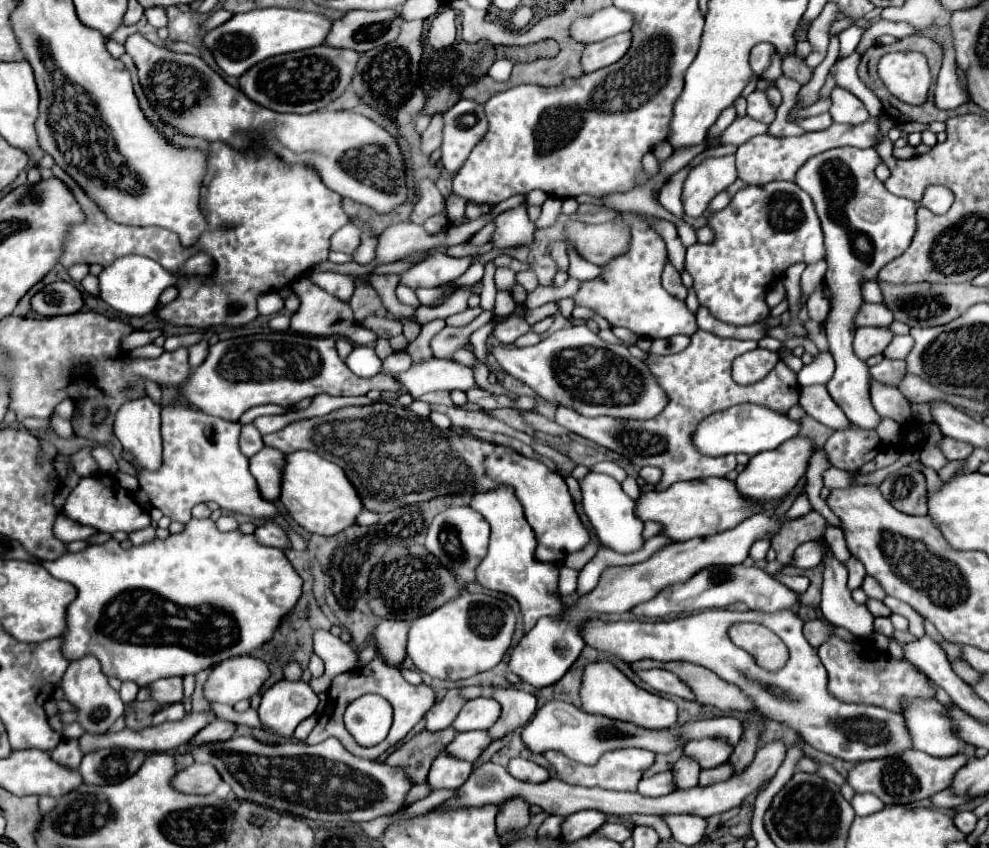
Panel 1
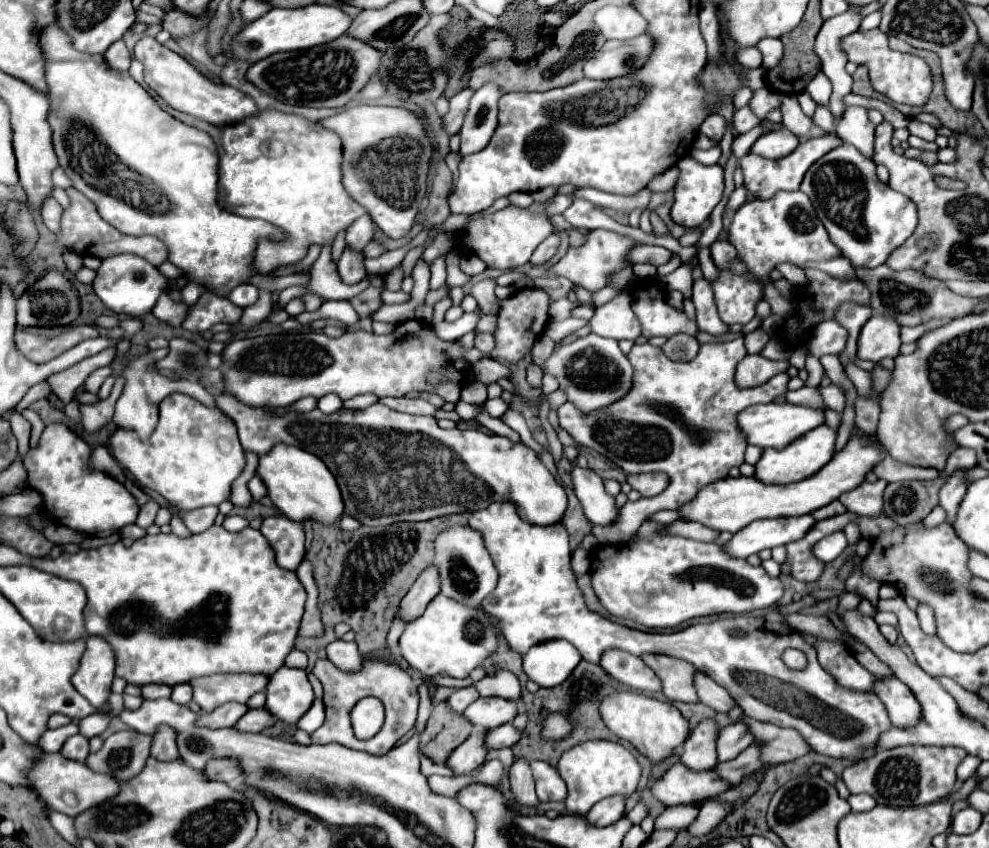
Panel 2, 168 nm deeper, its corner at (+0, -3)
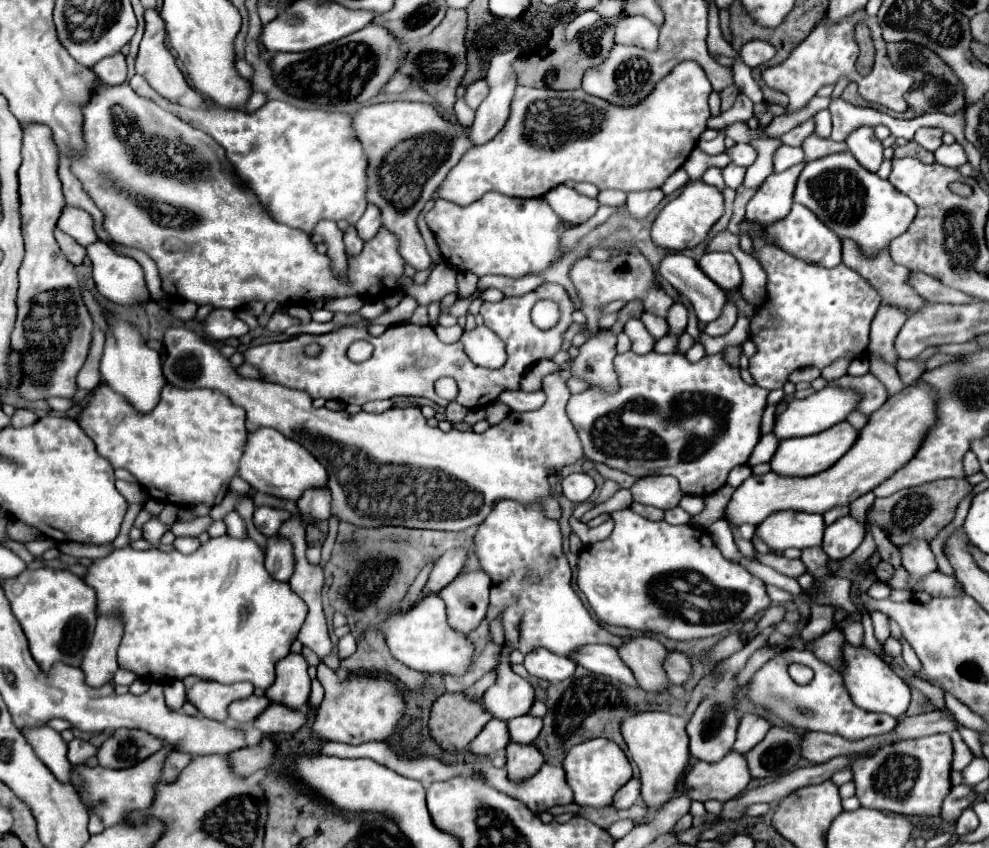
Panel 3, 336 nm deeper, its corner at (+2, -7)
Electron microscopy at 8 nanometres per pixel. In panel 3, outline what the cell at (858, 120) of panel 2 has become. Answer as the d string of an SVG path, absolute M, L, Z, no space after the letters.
M856 128L856 132L850 132L850 136L846 138L848 150L854 154L854 158L868 168L870 172L876 172L880 168L882 162L882 142L874 136L874 128Z

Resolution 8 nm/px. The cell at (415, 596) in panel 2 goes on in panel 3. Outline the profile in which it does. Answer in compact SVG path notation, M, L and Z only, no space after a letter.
M462 548L450 550L450 552L446 552L444 556L440 556L440 558L434 562L432 570L430 570L428 582L426 582L426 586L422 588L422 596L438 594L448 582L454 580L454 576L460 574L464 562L466 562L466 552L464 552Z

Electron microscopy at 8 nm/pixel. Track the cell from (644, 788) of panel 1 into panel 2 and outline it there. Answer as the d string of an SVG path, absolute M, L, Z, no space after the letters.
M674 764L662 780L652 786L652 796L664 802L666 806L676 804L694 804L706 800L710 796L718 796L726 792L730 784L722 780L714 768L694 772L684 764Z

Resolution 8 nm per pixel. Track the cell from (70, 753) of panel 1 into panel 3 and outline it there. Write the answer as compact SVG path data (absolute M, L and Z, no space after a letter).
M74 738L68 744L68 760L70 760L70 764L82 764L94 754L96 754L96 748L90 742L86 742L86 740Z

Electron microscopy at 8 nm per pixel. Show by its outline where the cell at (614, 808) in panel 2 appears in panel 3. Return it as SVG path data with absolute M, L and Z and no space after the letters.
M632 778L626 786L622 786L622 788L616 792L616 796L614 796L614 800L612 800L612 806L614 806L616 810L626 810L626 808L630 808L638 798L640 798L640 782L638 782L636 778Z

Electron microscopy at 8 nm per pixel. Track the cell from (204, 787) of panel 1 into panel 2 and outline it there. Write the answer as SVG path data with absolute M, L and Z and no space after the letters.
M214 758L206 764L206 776L218 782L232 782L242 774L242 766L236 758Z

